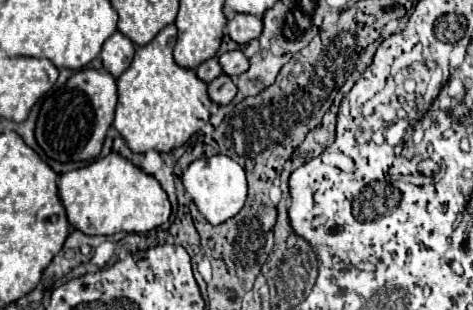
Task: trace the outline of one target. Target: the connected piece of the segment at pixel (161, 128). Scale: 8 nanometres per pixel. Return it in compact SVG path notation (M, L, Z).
M172 23L164 27L154 41L138 47L132 65L116 81L118 105L114 127L136 153L146 153L150 149L168 153L184 145L210 121L214 103L208 95L208 83L204 83L194 69L184 69L174 61L176 33L178 29Z

